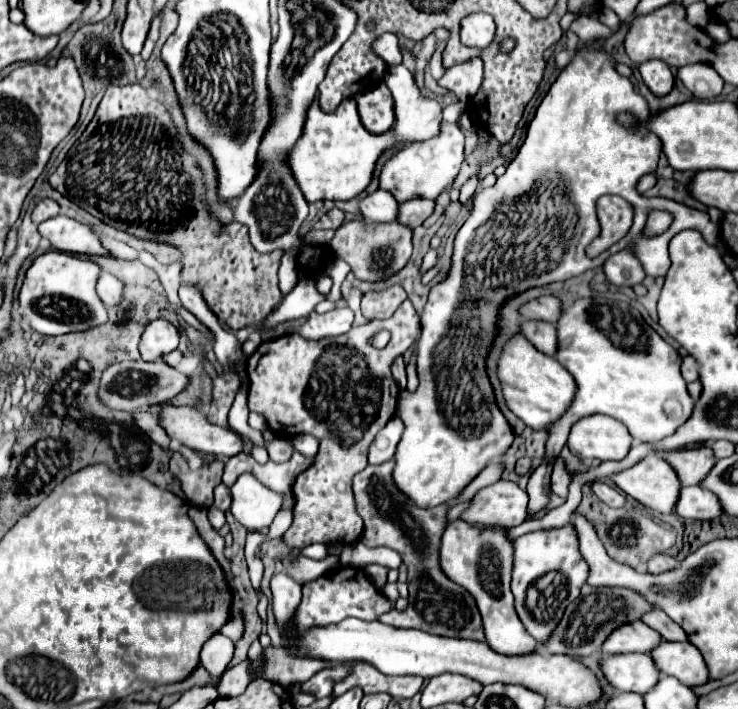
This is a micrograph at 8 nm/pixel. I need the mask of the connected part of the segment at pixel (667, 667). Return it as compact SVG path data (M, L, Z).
M661 642L649 652L661 674L675 676L685 686L709 682L705 660L691 642Z

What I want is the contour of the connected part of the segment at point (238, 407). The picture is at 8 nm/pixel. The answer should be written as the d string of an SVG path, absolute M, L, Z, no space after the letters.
M239 386L239 392L235 396L235 402L231 406L231 412L229 412L229 424L233 430L237 430L239 434L245 434L253 440L255 446L265 446L263 438L261 438L261 432L253 430L249 424L247 424L247 414L249 414L249 408L247 408L247 388L245 386Z

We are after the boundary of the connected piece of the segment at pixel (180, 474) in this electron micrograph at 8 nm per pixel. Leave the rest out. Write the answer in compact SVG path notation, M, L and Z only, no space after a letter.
M181 452L171 456L171 472L181 480L181 488L187 496L187 502L193 506L213 506L213 488L221 482L223 460L215 460L199 470L191 470Z

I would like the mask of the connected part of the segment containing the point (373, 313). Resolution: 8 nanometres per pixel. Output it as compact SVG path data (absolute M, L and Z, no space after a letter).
M393 286L383 292L369 292L361 300L361 314L367 320L389 318L405 298L407 298L407 294L401 286Z

